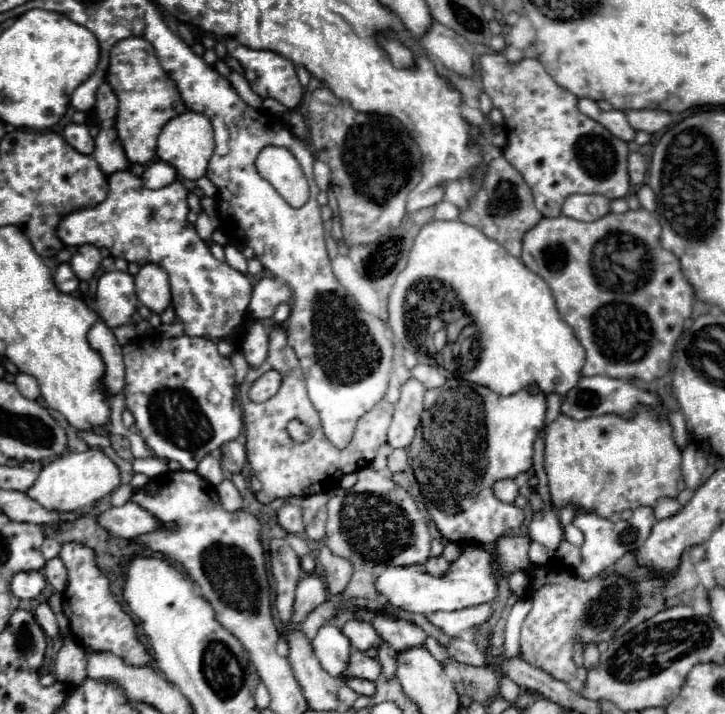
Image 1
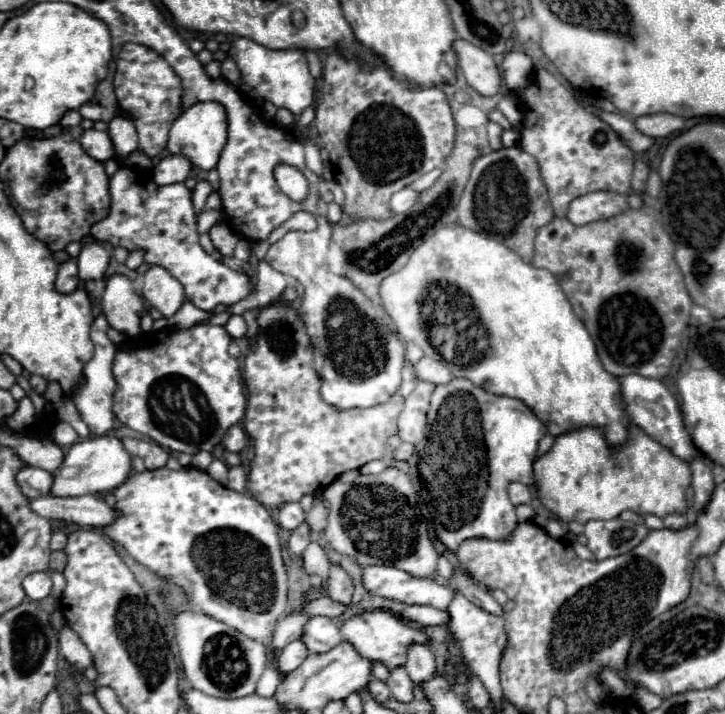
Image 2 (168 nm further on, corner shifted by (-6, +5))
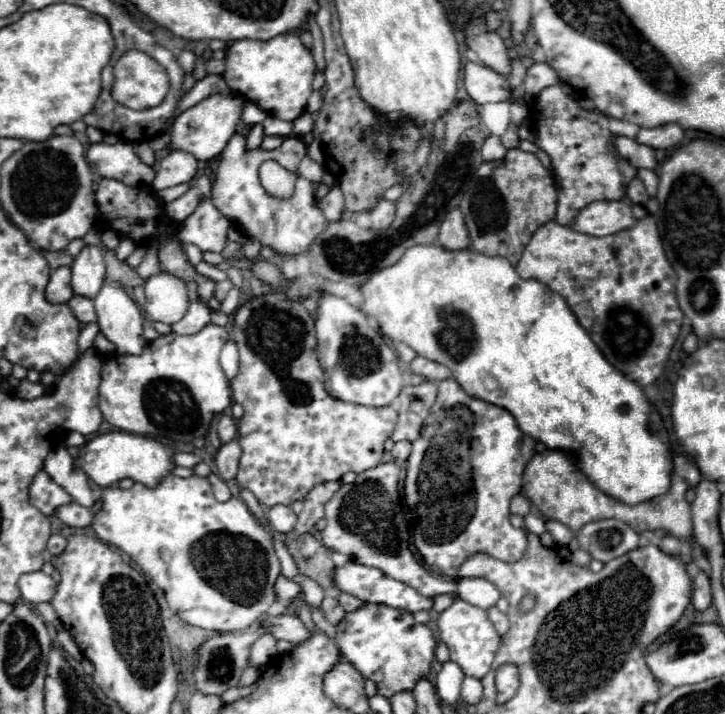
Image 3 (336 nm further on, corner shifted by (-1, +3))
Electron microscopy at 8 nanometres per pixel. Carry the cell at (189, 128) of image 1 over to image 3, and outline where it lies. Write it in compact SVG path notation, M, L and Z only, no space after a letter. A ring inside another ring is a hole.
M211 95L197 103L195 107L185 109L181 115L175 117L169 133L171 133L171 143L169 149L179 149L185 153L191 153L197 161L211 161L221 151L225 149L227 141L235 133L239 121L241 121L241 107L243 99L241 97L225 97L225 95Z

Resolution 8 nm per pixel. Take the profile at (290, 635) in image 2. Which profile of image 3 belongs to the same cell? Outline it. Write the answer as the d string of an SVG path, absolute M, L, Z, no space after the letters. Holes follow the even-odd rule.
M271 633L259 637L259 641L255 641L255 645L251 647L251 665L267 665L273 657L279 655L275 647L277 647L277 639Z

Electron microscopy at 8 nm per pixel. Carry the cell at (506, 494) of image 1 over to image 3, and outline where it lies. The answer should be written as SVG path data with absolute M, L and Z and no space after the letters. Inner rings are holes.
M519 493L519 495L515 495L515 497L511 499L511 513L527 515L529 509L531 509L531 503L527 501L527 497L525 497L523 493Z

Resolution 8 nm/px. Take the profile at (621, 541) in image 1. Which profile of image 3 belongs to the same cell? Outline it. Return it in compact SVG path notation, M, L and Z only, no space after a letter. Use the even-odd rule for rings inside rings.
M603 519L587 523L579 533L579 547L587 549L593 559L607 563L623 553L639 547L639 533L619 519Z

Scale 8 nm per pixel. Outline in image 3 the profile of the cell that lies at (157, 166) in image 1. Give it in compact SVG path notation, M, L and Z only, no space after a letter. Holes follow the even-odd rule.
M169 151L155 169L153 189L161 191L167 187L175 187L179 183L187 183L197 173L197 161L191 153L183 151Z

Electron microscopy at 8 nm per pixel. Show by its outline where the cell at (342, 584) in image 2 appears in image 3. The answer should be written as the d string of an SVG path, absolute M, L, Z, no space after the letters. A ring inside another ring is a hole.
M325 595L323 603L321 603L321 609L323 609L327 621L333 623L333 625L337 625L343 619L343 615L345 615L345 609L339 605L337 597L333 597L333 595Z

